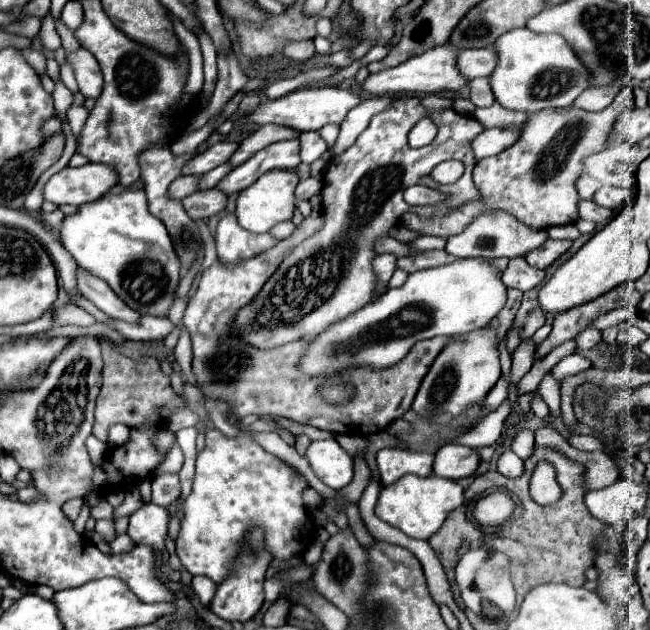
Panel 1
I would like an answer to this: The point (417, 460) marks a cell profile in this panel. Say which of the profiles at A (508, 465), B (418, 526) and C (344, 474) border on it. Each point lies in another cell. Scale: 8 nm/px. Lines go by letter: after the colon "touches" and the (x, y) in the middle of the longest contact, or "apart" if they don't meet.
A: apart
B: touches (405, 475)
C: apart

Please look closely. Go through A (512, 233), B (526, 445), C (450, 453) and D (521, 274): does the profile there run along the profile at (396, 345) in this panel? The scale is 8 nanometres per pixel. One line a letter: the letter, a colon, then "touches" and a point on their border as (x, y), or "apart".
A: touches (474, 256)
B: apart
C: apart
D: touches (502, 280)

